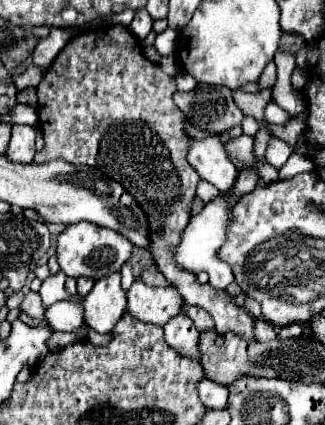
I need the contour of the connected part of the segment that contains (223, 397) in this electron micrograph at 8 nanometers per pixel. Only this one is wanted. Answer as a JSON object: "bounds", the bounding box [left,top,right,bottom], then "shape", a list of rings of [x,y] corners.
{"bounds":[199,377,229,409],"shape":[[[203,377],[203,381],[199,383],[199,397],[209,409],[225,409],[229,403],[229,389]]]}

